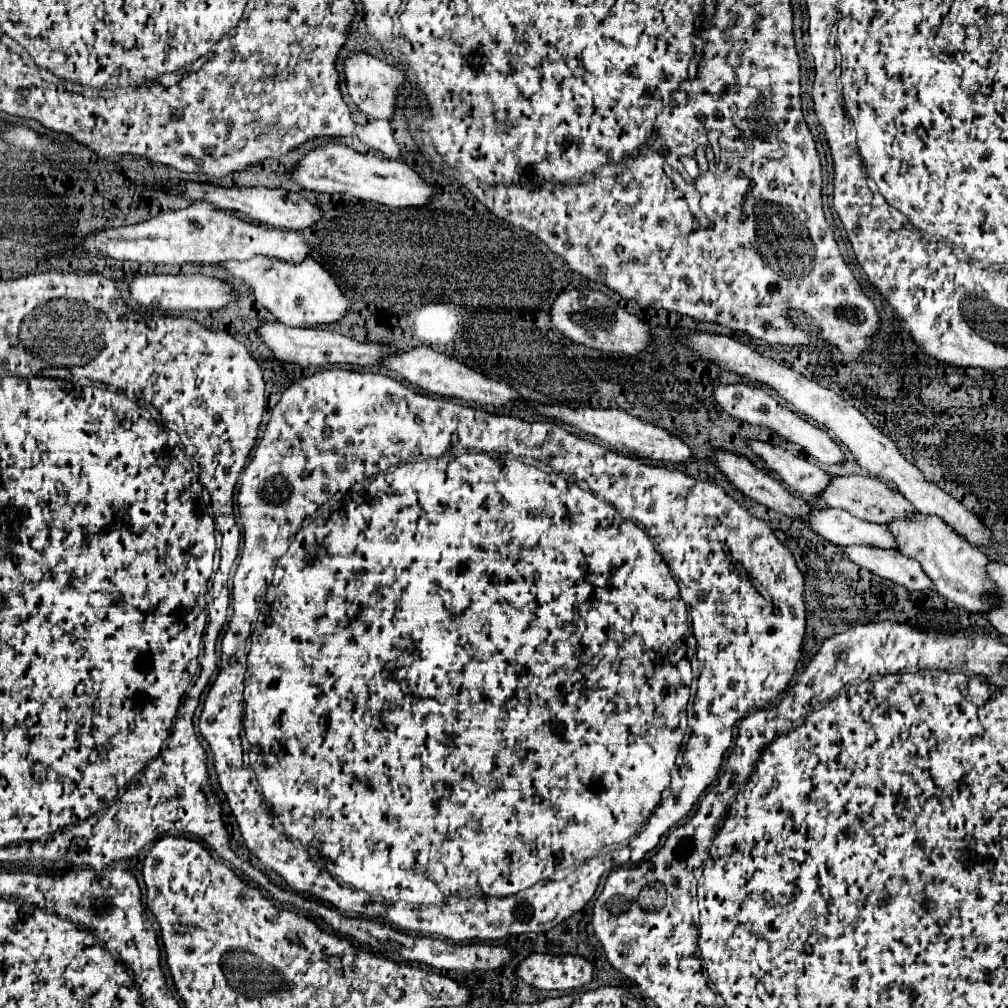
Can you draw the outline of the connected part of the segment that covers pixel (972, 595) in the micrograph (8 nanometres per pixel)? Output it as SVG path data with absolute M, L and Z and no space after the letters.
M916 511L908 519L892 519L888 529L896 535L896 543L900 543L898 551L920 563L940 595L974 613L984 613L990 607L990 593L994 591L994 585L984 573L988 563L986 555L962 539L962 535L952 531L952 527L948 527L940 517Z

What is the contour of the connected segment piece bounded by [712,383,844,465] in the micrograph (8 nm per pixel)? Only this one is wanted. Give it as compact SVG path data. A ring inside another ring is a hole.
M736 383L736 385L714 385L712 389L712 399L734 419L740 419L744 423L750 425L762 425L770 431L774 431L776 435L780 435L782 439L796 443L804 449L810 449L810 455L814 459L818 459L820 463L832 465L832 463L842 463L844 461L844 453L840 449L838 443L832 441L832 437L820 429L818 425L808 423L806 419L798 417L796 413L792 413L790 409L786 409L784 405L780 405L772 395L768 395L764 389L754 387L754 385L746 385L746 383Z

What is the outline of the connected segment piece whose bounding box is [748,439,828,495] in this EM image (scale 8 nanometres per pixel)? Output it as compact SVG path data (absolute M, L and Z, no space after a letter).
M750 439L750 451L764 459L766 467L780 475L784 485L790 491L800 495L818 495L828 485L828 473L806 461L804 457L792 455L788 449L772 443L762 443L758 439Z

